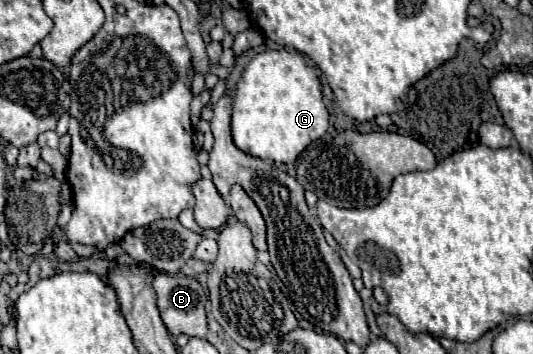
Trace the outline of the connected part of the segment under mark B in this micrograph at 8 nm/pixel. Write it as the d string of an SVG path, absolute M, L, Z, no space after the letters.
M158 273L154 275L154 281L152 281L152 289L156 293L156 305L158 305L158 311L160 311L160 317L166 325L166 329L178 337L180 333L186 333L190 337L206 337L206 331L208 331L208 323L206 323L206 311L204 311L204 305L206 305L206 293L202 289L202 285L192 279L192 277L186 277L186 275L168 275L168 273Z

